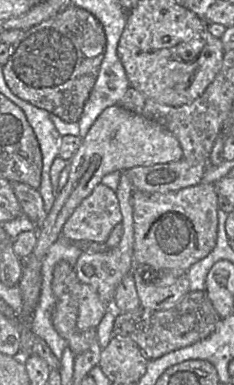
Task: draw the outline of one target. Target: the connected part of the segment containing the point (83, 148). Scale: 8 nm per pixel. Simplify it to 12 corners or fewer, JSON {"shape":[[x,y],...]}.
{"shape":[[106,108],[68,162],[66,185],[37,231],[19,282],[20,359],[42,263],[66,221],[102,178],[183,158],[159,123]]}

